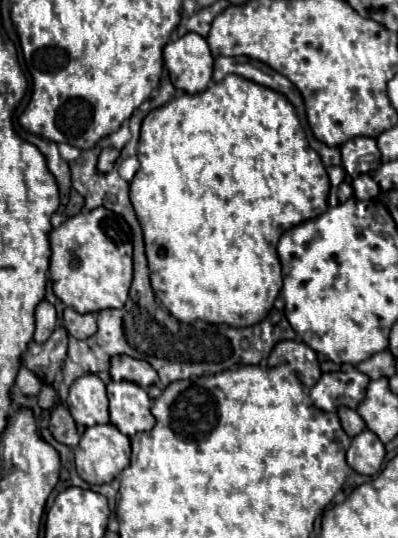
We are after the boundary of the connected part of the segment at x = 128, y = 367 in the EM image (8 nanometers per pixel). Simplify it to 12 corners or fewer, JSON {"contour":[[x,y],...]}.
{"contour":[[111,358],[111,378],[143,388],[159,380],[149,362]]}

